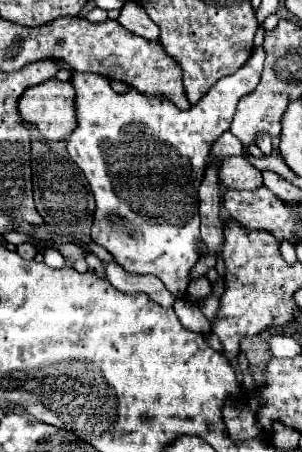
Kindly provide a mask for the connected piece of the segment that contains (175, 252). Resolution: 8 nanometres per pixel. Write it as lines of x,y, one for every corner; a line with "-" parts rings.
255,47
249,61
237,73
219,79
217,85
211,87
211,93
201,99
201,103
185,111
179,111
167,99
145,99
145,95
133,89
129,89
125,95
119,95
111,89
107,77
89,72
73,72
71,83
75,87
77,127
69,135
67,151
87,177
95,197
97,207
91,225
91,241
105,247
125,271
135,275
155,275
173,295
181,295
181,281
187,281
189,269
199,257
197,245
201,243
201,237
197,187
203,179
211,145
223,131
229,129
237,101
257,87
263,61
263,47

